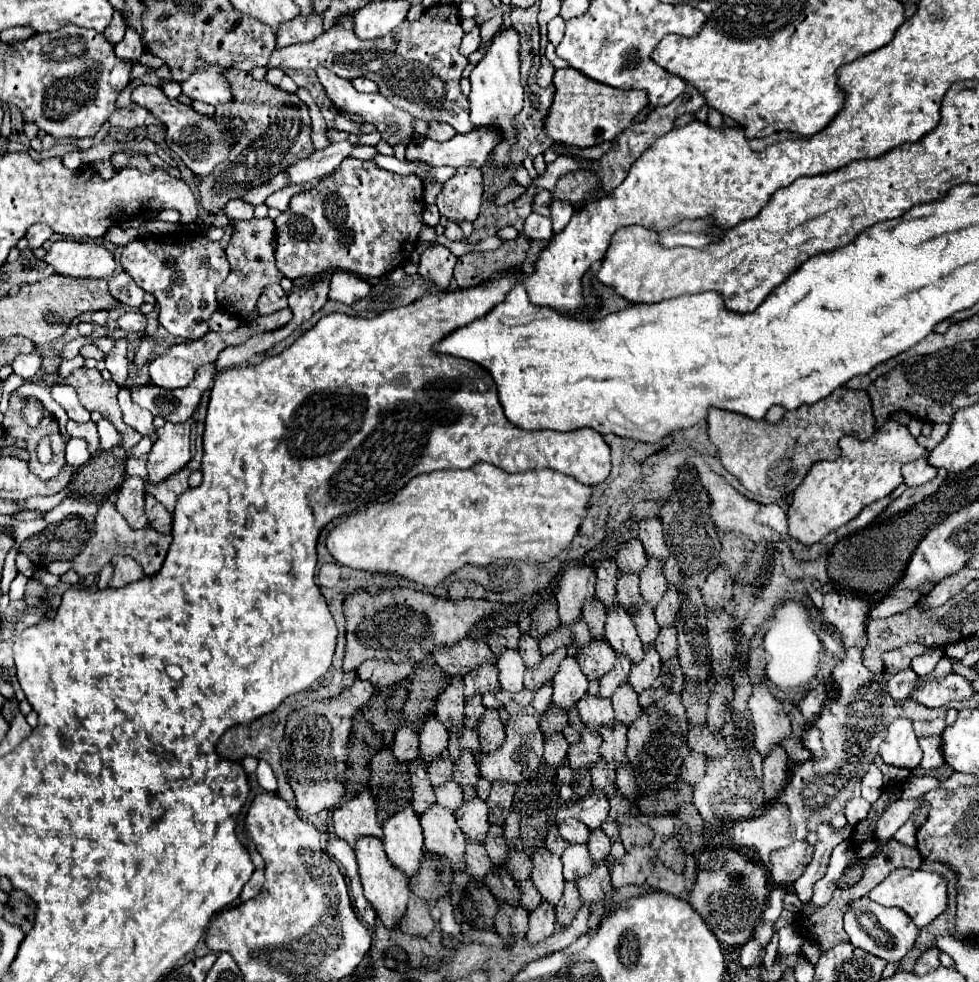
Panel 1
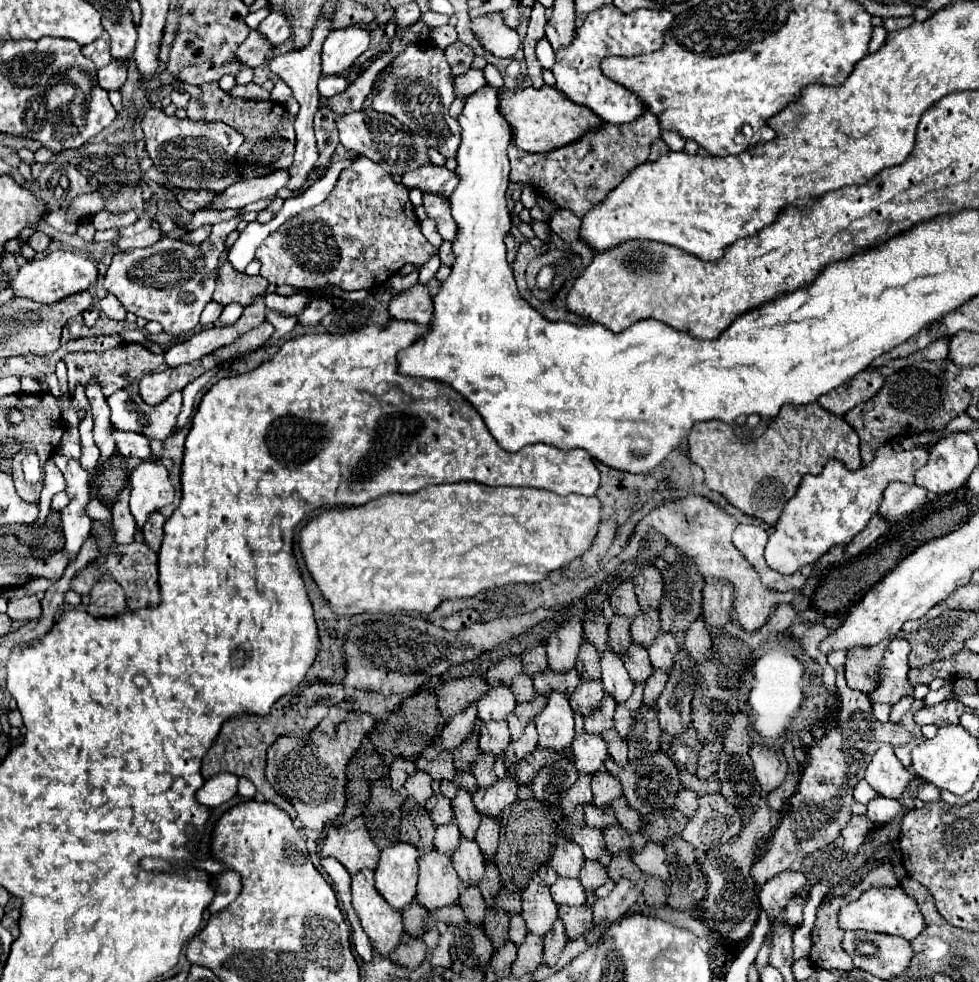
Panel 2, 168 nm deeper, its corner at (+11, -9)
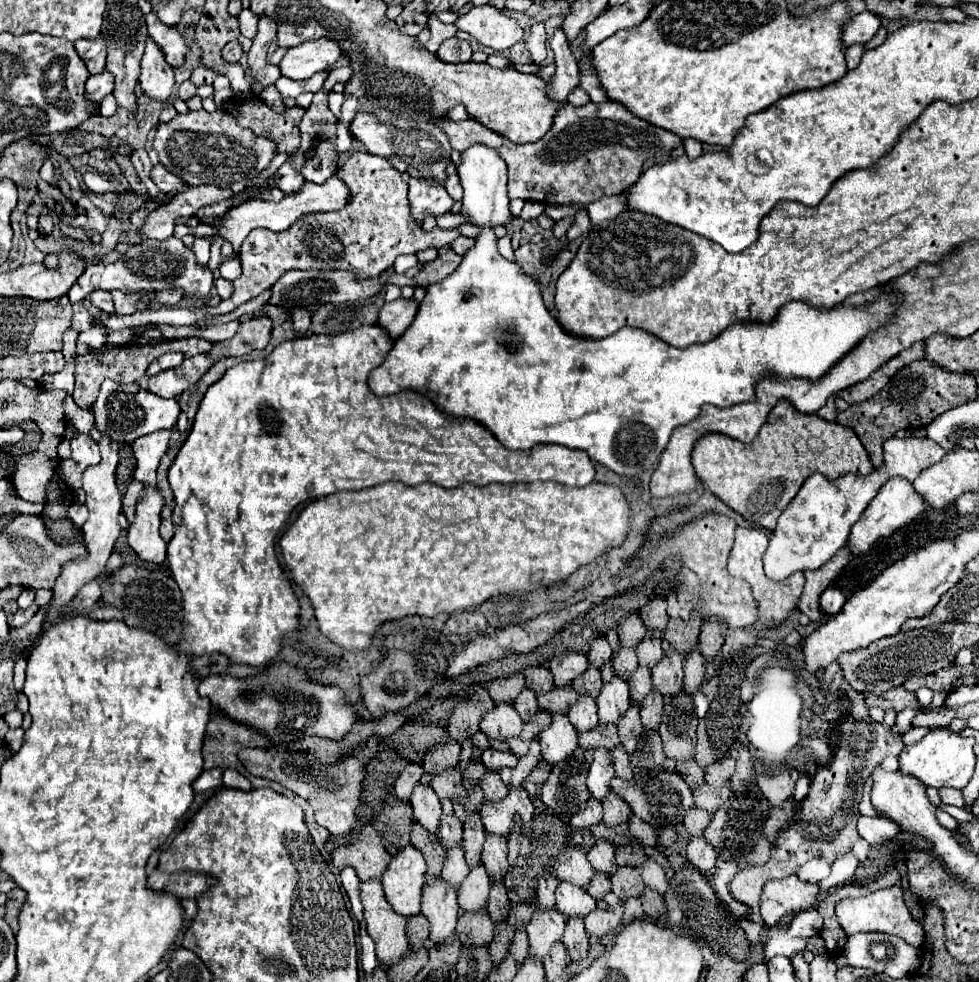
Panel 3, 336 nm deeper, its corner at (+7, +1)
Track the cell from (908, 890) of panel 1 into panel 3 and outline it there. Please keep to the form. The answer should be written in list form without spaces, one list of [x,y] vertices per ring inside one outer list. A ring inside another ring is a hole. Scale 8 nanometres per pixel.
[[[890,886],[884,890],[876,890],[872,894],[860,896],[860,898],[846,898],[836,904],[836,916],[840,926],[846,930],[846,934],[856,934],[856,932],[888,932],[894,936],[904,938],[912,946],[922,946],[924,944],[924,928],[912,918],[906,902],[902,888]]]

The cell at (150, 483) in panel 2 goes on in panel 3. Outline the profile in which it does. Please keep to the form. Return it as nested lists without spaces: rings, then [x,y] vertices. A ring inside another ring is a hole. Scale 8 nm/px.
[[[144,484],[144,492],[136,504],[136,518],[128,528],[128,544],[140,560],[160,564],[166,560],[166,542],[158,534],[160,510],[164,496],[158,486]]]

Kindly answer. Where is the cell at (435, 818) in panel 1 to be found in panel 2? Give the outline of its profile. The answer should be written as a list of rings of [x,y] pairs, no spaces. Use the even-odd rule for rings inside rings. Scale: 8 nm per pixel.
[[[432,850],[418,860],[420,878],[416,900],[426,910],[438,910],[450,906],[460,896],[460,878],[448,856]]]

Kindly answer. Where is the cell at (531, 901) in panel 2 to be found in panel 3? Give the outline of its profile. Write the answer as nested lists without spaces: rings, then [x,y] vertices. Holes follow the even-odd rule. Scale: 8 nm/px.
[[[538,904],[534,908],[534,914],[530,918],[530,924],[526,926],[528,938],[530,938],[530,954],[536,958],[544,958],[554,942],[562,940],[562,932],[566,926],[566,916],[558,912],[558,908],[542,910]]]

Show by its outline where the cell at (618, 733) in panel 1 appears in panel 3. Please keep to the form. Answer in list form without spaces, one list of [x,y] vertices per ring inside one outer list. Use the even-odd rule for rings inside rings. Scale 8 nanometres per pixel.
[[[608,792],[602,800],[602,806],[604,806],[604,824],[616,826],[616,824],[628,820],[630,808],[620,796],[616,796],[616,792]]]

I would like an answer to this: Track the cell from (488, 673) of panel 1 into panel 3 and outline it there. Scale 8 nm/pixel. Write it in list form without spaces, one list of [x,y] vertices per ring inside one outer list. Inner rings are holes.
[[[448,738],[444,744],[434,746],[426,752],[424,770],[428,774],[448,770],[448,768],[458,764],[458,756],[460,756],[460,742],[456,742],[454,738]]]

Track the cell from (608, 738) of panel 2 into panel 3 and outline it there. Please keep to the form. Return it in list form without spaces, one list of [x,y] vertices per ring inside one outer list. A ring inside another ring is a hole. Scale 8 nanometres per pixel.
[[[622,744],[616,746],[616,750],[612,752],[612,762],[614,762],[614,770],[616,770],[616,776],[624,778],[624,780],[630,780],[632,778],[632,768],[630,768],[630,756],[626,752],[626,748]]]

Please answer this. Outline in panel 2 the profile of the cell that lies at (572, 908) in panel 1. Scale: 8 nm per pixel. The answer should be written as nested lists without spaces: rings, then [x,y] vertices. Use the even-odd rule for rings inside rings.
[[[558,918],[556,924],[552,926],[552,930],[544,938],[544,960],[546,960],[544,964],[546,966],[554,966],[558,962],[558,958],[560,958],[564,946],[566,946],[566,942],[568,942],[568,938],[564,934],[564,924]]]

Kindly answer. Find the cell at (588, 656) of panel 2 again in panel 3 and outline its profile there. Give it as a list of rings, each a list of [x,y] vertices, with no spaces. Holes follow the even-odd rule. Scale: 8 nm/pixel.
[[[588,664],[586,672],[580,674],[572,686],[578,690],[578,694],[592,694],[598,696],[600,688],[602,688],[602,678],[600,678],[600,668],[596,668],[594,664]]]

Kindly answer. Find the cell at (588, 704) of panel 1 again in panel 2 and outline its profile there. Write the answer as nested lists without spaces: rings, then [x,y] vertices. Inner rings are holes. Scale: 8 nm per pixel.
[[[582,734],[572,742],[572,752],[576,758],[576,768],[580,774],[596,774],[604,768],[604,760],[608,756],[606,744],[602,736]]]

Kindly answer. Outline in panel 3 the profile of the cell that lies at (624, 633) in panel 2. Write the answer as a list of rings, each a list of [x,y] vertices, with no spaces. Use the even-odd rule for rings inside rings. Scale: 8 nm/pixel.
[[[618,646],[618,652],[614,654],[614,672],[618,676],[624,676],[626,680],[630,678],[630,674],[636,670],[638,666],[638,658],[636,658],[636,650],[632,646]]]

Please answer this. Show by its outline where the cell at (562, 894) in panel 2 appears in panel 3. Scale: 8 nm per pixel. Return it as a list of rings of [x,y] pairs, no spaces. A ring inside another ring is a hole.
[[[560,882],[556,888],[556,908],[564,916],[586,916],[596,908],[596,900],[584,888]]]

